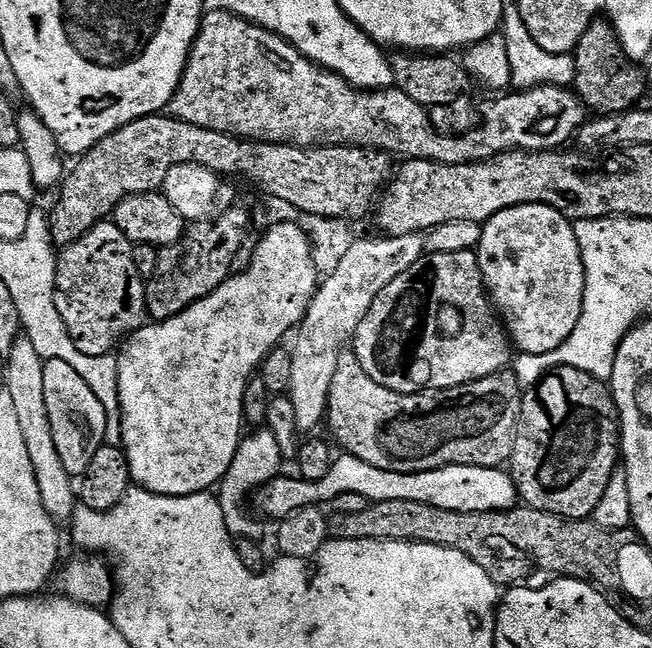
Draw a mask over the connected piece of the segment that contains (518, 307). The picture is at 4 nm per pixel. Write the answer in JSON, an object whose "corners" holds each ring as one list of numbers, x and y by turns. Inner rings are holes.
{"corners":[[519,204,484,221,480,246,475,249,475,254,480,260,484,287,495,311,511,343,523,355,548,356,568,341,570,334,574,334,574,326,578,326,578,318,582,318,586,286,584,263,573,221,545,204]]}

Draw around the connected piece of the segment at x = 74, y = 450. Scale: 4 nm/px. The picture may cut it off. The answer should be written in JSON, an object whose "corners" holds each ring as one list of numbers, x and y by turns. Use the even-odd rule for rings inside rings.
{"corners":[[61,360,44,361,43,385,46,389,46,414,50,420,50,434,54,436,54,446,66,466,66,474,79,478,86,474,94,454,103,448,106,441,106,406,98,402,94,390,86,386,82,374]]}

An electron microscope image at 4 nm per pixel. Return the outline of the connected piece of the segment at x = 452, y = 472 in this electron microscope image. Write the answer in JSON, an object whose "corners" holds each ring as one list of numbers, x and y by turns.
{"corners":[[340,454,333,459,330,470,318,481,308,481,299,475,280,474,254,493,254,502,272,519,285,520,290,514,307,508,331,505,338,494,359,494,373,504,378,502,426,502,426,506,438,506,438,510,454,510,458,514,479,512,508,512,517,507,518,493,511,475,504,468,486,466,442,466,425,472,395,472,378,470,362,458]]}

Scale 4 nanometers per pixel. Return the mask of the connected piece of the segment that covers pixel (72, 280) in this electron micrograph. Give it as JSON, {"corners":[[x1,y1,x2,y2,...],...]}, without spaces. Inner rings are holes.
{"corners":[[105,222,94,225,78,242,68,244,57,255,54,302,74,346,82,354,109,355,149,319,144,293,146,280,134,267,132,246,116,223]]}

